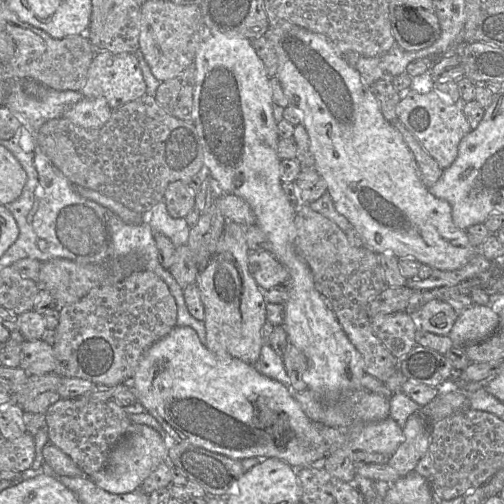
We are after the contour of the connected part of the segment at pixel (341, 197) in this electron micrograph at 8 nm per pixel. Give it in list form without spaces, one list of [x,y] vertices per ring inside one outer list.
[[[284,22],[274,26],[269,26],[265,35],[276,52],[278,57],[278,70],[276,77],[280,81],[282,89],[290,101],[290,106],[297,108],[302,114],[302,125],[305,127],[309,136],[309,150],[313,158],[313,167],[323,177],[327,183],[327,193],[330,194],[335,209],[352,224],[363,237],[366,247],[375,252],[392,253],[398,259],[411,258],[428,265],[433,269],[442,271],[454,271],[465,266],[472,258],[476,249],[468,236],[466,230],[459,229],[455,226],[452,218],[451,205],[443,199],[435,197],[420,179],[413,154],[403,141],[400,133],[388,122],[379,107],[378,101],[373,95],[370,87],[366,86],[361,79],[360,73],[356,68],[350,67],[344,60],[343,55],[335,45],[321,34],[311,32],[298,25]]]

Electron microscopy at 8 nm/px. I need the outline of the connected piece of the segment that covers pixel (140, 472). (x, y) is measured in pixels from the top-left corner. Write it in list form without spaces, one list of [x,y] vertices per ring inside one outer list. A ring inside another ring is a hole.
[[[131,424],[126,436],[111,450],[103,469],[90,477],[96,485],[113,494],[130,493],[141,487],[145,479],[168,460],[169,447],[153,428],[143,424]]]

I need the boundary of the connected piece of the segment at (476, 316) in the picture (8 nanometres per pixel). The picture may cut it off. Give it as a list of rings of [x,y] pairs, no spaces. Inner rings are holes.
[[[472,304],[458,316],[449,337],[453,346],[464,347],[490,337],[499,325],[500,315],[489,305]]]

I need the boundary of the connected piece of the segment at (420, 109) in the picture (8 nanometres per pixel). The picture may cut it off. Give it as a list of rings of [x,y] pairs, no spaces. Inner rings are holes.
[[[410,89],[405,92],[397,105],[397,118],[443,170],[454,163],[462,139],[472,131],[462,104],[434,89],[425,94]]]

